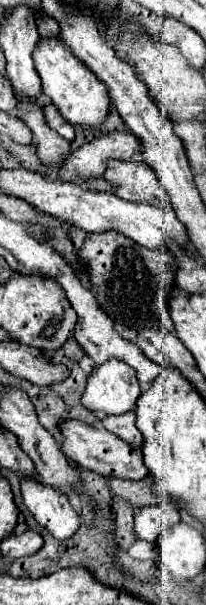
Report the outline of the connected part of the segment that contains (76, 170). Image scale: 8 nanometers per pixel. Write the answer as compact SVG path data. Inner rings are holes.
M110 131L90 143L84 143L82 147L78 147L68 161L64 163L64 167L58 173L58 179L62 181L78 181L78 179L86 179L86 177L98 177L104 175L106 169L106 161L108 159L130 159L134 153L142 153L142 141L130 133L130 131Z

